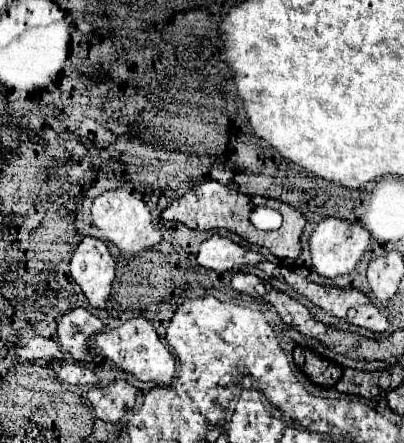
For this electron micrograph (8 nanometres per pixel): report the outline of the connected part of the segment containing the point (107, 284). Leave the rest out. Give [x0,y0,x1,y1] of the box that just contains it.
[69,236,115,308]

